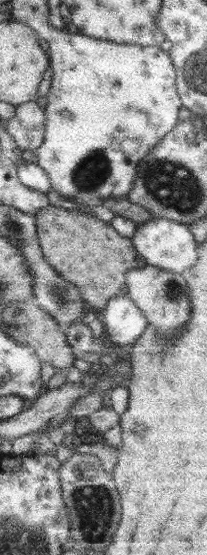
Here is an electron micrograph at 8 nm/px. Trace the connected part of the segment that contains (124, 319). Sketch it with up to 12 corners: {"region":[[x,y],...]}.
{"region":[[129,294],[100,317],[114,346],[135,345],[150,326]]}

